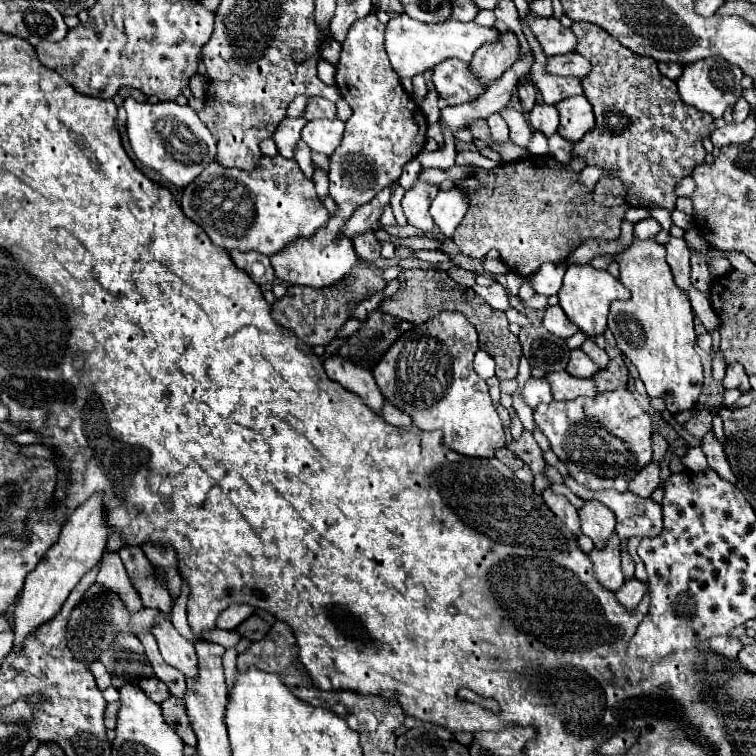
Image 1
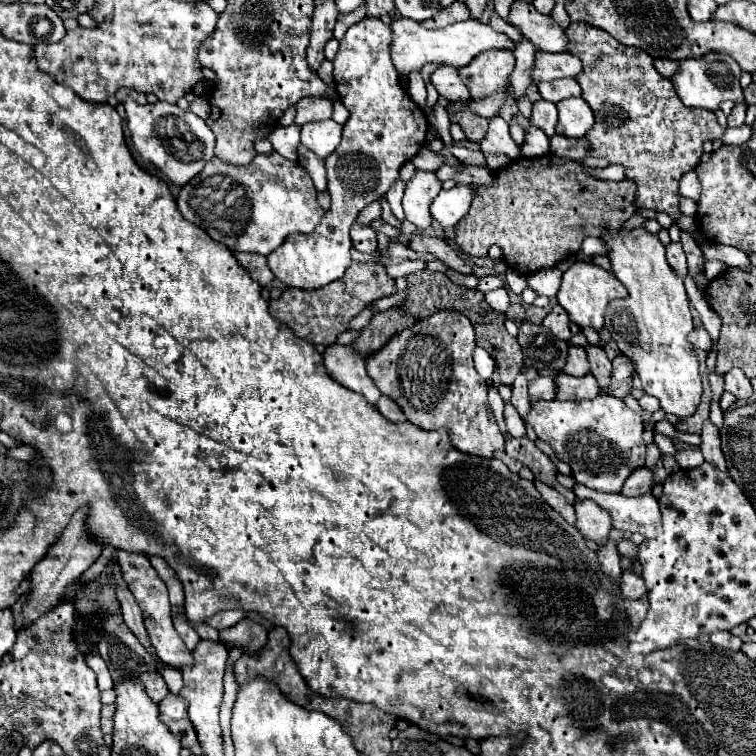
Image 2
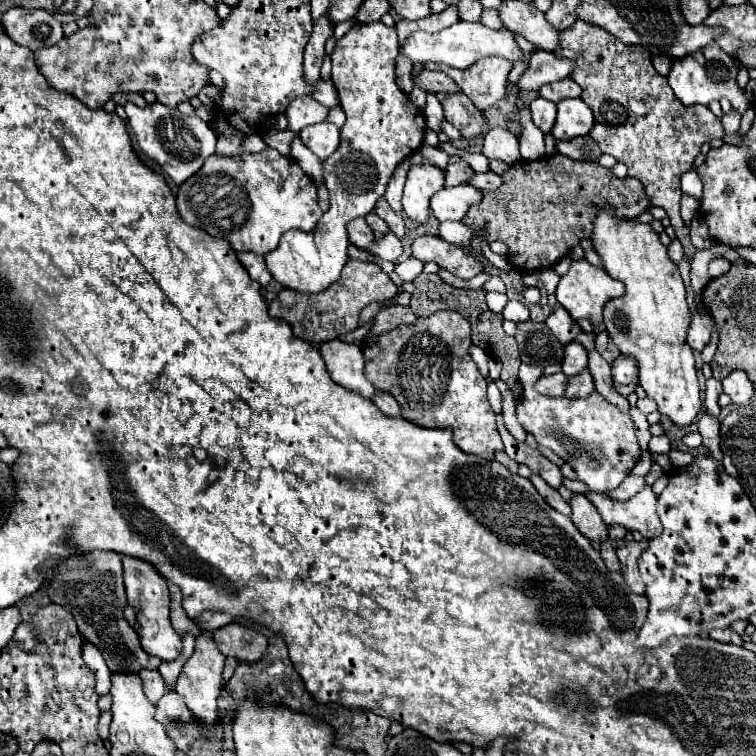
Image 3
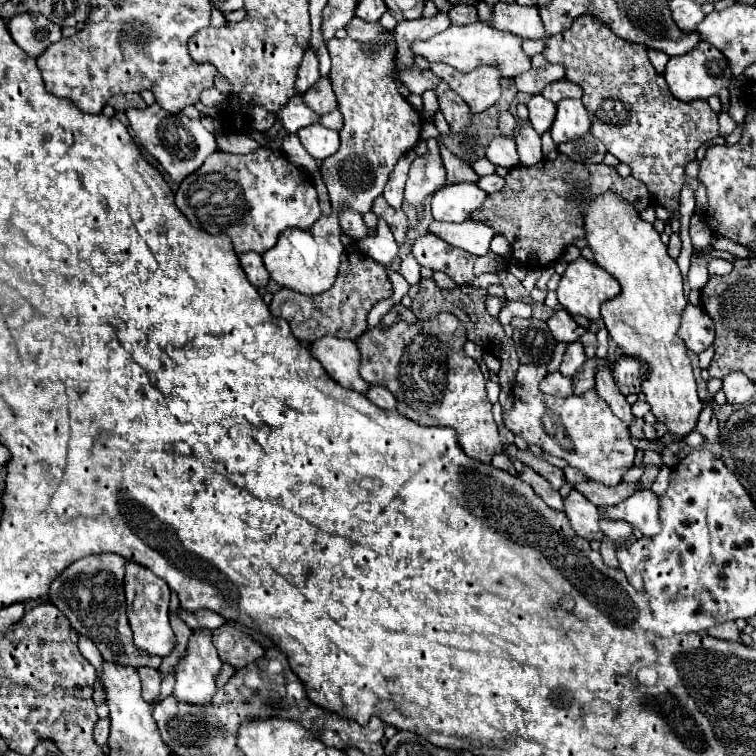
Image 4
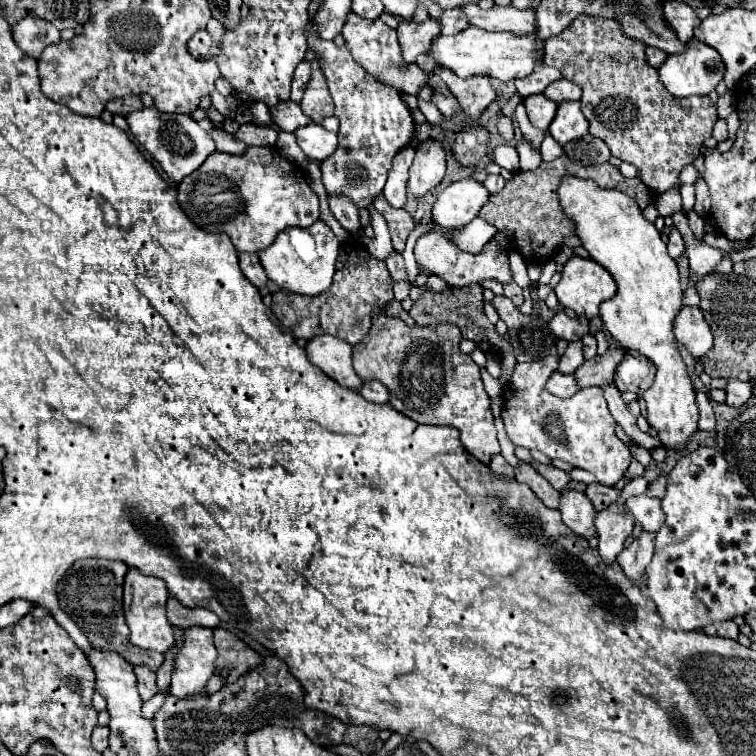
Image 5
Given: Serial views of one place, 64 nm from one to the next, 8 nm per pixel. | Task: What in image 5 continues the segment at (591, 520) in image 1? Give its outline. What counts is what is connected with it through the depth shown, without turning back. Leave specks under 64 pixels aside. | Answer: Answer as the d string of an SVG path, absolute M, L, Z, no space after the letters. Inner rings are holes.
M562 490L558 510L562 514L562 522L576 536L582 536L582 538L596 536L596 528L594 528L596 512L594 512L594 506L590 504L590 500L586 498L584 492Z

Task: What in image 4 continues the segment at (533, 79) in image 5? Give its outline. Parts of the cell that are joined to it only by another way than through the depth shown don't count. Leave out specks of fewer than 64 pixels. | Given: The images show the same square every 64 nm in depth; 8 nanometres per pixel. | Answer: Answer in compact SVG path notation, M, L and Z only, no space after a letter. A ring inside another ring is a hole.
M542 54L532 58L532 68L524 72L522 76L516 76L516 88L526 94L540 94L546 84L552 84L554 80L564 78L564 68L560 64L548 64Z

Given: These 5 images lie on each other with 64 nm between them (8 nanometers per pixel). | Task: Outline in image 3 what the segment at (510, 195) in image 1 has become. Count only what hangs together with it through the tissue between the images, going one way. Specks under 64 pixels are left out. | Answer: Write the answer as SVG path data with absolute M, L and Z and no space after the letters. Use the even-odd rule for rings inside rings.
M562 154L548 156L548 160L536 162L520 160L510 166L510 170L502 176L502 182L504 184L498 190L484 192L482 202L474 204L462 222L466 226L478 226L486 230L488 242L500 240L508 244L508 260L512 268L520 274L552 268L560 258L564 258L570 252L570 248L578 246L582 238L588 238L592 234L592 220L604 204L614 206L618 218L636 218L638 214L650 208L650 200L646 200L642 184L638 180L630 176L622 180L614 178L614 174L608 168L602 168L596 162L580 162Z

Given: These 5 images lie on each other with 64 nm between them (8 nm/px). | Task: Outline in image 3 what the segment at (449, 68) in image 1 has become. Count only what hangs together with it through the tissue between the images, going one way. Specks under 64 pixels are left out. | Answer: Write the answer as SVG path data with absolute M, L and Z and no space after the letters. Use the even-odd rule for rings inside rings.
M420 70L418 74L412 76L412 82L426 90L426 92L444 92L444 94L454 94L460 92L458 86L454 84L452 78L448 78L444 72L430 72L430 70Z

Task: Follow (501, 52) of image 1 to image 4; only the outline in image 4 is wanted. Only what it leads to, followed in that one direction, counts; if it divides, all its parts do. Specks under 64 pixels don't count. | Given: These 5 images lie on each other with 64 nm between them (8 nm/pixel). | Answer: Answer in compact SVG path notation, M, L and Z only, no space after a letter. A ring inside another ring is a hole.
M432 64L430 70L440 76L472 108L474 114L484 112L500 98L500 72L492 66L476 68L470 74L462 74L448 64Z

